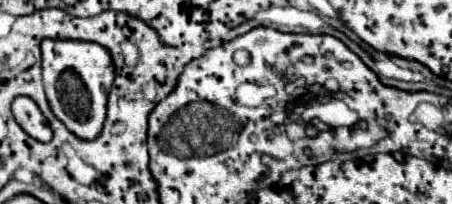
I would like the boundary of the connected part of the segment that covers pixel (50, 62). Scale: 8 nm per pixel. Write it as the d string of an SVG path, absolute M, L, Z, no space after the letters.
M41 41L43 57L43 85L47 101L59 121L79 139L95 139L105 121L107 95L115 79L115 67L109 51L97 43L87 41Z

